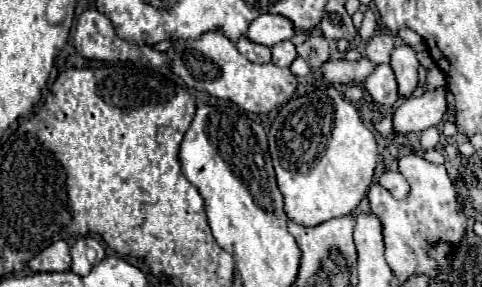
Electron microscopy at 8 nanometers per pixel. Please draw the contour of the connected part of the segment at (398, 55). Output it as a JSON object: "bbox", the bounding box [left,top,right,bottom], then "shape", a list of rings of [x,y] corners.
{"bbox":[390,44,420,98],"shape":[[[406,44],[396,46],[390,58],[390,66],[398,80],[398,94],[402,98],[412,96],[412,92],[418,88],[418,66],[420,64],[416,58],[416,52]]]}

